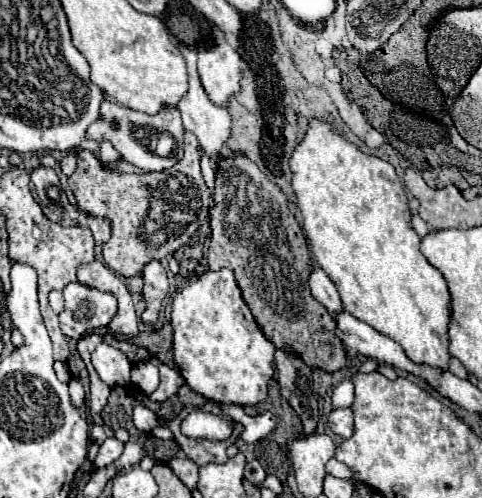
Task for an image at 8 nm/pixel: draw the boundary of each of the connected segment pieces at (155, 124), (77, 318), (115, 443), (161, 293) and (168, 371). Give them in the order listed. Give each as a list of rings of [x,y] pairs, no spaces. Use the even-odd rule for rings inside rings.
[[[104,101],[102,103],[102,117],[104,121],[98,121],[98,123],[92,123],[88,127],[88,137],[90,139],[106,139],[110,141],[116,151],[124,157],[124,161],[140,167],[142,171],[162,171],[162,169],[170,169],[174,167],[180,159],[182,159],[182,137],[184,137],[184,125],[182,125],[182,119],[180,119],[180,113],[178,109],[164,109],[160,111],[158,115],[146,115],[146,113],[140,113],[140,111],[132,111],[132,109],[124,109],[120,105],[116,105],[114,101]],[[110,121],[118,121],[118,129],[112,129],[110,127]],[[160,137],[170,137],[172,139],[172,149],[170,153],[166,155],[160,155],[156,151],[158,147],[158,139]]]
[[[80,283],[64,287],[64,311],[60,317],[60,329],[70,339],[80,339],[84,333],[106,327],[116,315],[116,297],[102,293]]]
[[[116,437],[106,439],[106,441],[100,445],[100,451],[98,451],[98,457],[96,457],[94,465],[96,465],[96,467],[108,467],[110,463],[114,463],[114,461],[122,455],[122,449],[124,449],[124,443],[118,441]]]
[[[150,261],[144,265],[142,277],[144,277],[142,299],[146,303],[146,309],[140,319],[146,325],[154,325],[158,321],[158,311],[162,307],[162,301],[168,295],[168,275],[166,269],[160,265],[160,261]]]
[[[160,365],[160,387],[156,389],[156,401],[166,401],[168,397],[176,395],[176,391],[184,385],[182,375],[168,367],[168,365]]]

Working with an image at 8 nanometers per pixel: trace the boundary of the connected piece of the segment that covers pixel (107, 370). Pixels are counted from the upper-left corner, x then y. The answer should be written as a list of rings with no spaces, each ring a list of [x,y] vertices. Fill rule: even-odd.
[[[102,342],[102,345],[98,345],[96,351],[92,353],[92,365],[96,373],[100,375],[100,379],[108,383],[110,387],[130,385],[132,365],[120,349],[114,349],[110,345],[104,347],[104,342]]]

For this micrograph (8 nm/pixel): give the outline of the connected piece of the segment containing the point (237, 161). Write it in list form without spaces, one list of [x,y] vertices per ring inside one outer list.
[[[234,155],[218,163],[214,207],[210,209],[210,215],[212,237],[208,247],[208,265],[210,269],[228,267],[234,271],[242,297],[264,335],[268,339],[292,339],[294,349],[304,355],[304,363],[308,367],[320,367],[330,373],[342,369],[346,365],[346,351],[342,341],[334,335],[336,323],[332,315],[312,297],[308,289],[310,255],[302,227],[288,207],[288,197],[272,181],[268,181],[266,175],[260,173],[258,165],[254,165],[248,157]]]

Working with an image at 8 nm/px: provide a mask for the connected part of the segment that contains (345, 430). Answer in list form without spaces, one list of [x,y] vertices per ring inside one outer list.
[[[334,409],[328,417],[328,427],[332,433],[340,435],[342,439],[348,439],[354,433],[354,421],[350,409]]]

